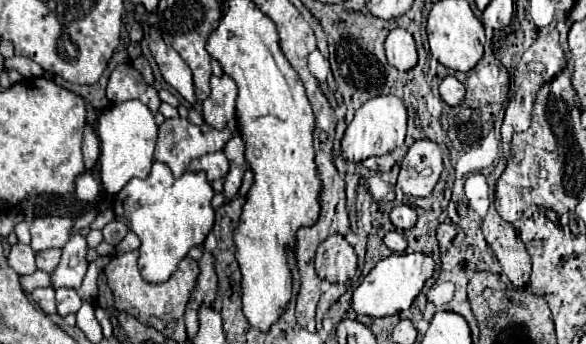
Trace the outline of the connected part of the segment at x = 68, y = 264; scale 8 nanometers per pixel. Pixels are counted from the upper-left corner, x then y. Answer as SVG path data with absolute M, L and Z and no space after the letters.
M74 234L68 244L62 248L62 260L52 274L54 288L80 288L82 278L86 274L86 238L82 234Z

